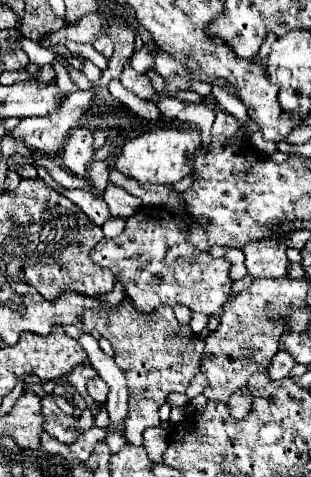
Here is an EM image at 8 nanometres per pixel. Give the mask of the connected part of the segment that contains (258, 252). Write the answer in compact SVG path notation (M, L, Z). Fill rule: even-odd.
M261 239L255 243L247 243L247 247L243 247L243 253L249 275L253 279L285 277L289 265L285 249L287 245L281 239Z

